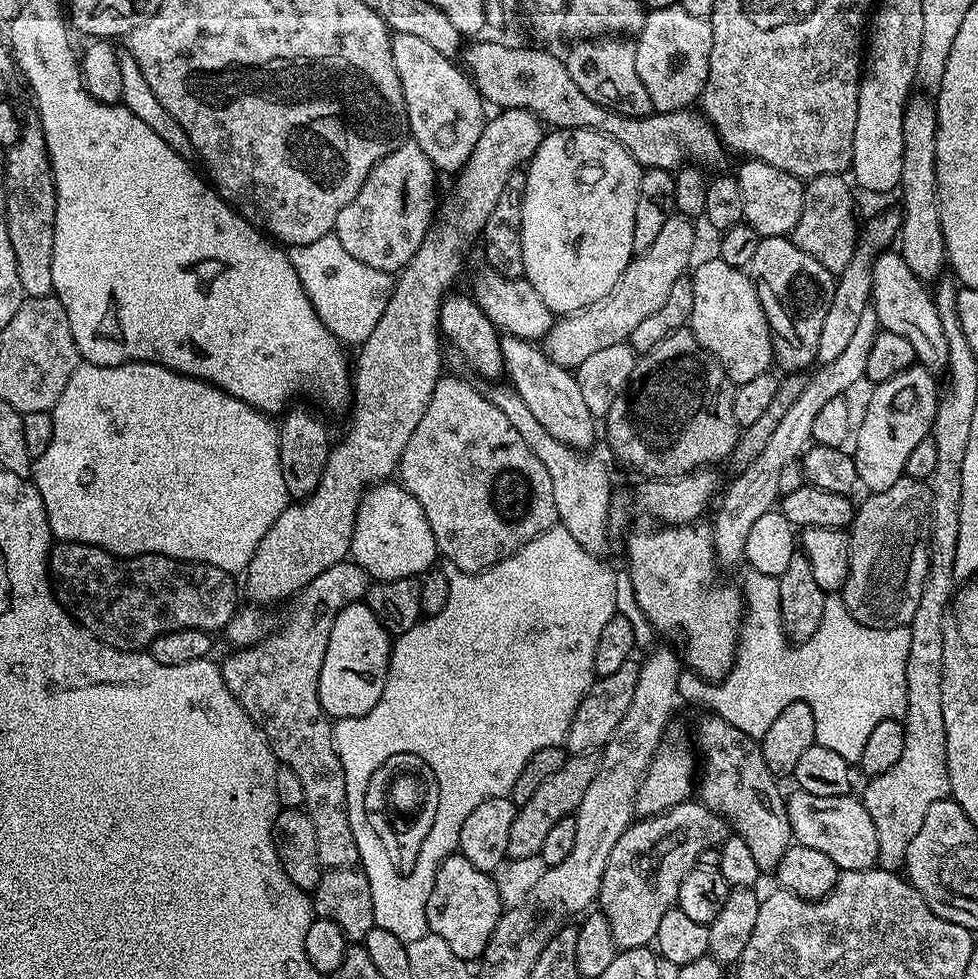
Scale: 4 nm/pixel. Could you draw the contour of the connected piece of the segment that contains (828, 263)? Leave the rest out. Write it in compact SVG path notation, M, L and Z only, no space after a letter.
M840 174L811 177L804 186L802 215L790 233L798 250L806 250L810 258L818 258L822 266L826 266L826 270L834 274L846 271L852 255L857 255L858 252L858 220L856 224L852 210L853 189L849 181L844 179Z

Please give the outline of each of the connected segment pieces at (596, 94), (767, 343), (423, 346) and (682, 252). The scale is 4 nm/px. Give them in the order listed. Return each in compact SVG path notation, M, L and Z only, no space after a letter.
M604 38L581 39L566 55L570 78L578 82L578 90L582 90L586 98L594 98L594 102L623 116L653 115L650 94L646 94L646 86L642 86L642 78L638 78L635 43L631 39L620 40L624 38L600 39Z
M718 258L704 260L691 273L694 286L694 310L690 327L694 338L721 364L733 385L739 386L758 378L774 364L772 332L760 305L756 285L747 271L726 266Z
M444 232L441 236L430 234L422 246L418 246L414 258L410 258L410 262L395 277L392 296L388 299L382 318L378 318L378 326L374 326L374 334L370 334L370 338L359 345L357 352L360 353L356 360L354 356L354 379L350 384L352 425L349 426L344 441L329 451L322 482L318 482L311 496L289 503L288 508L278 514L278 522L266 530L266 538L258 542L258 550L254 550L254 558L246 569L248 592L254 599L272 604L287 596L295 597L306 585L314 582L322 570L330 570L330 566L342 562L351 553L360 501L370 486L387 481L391 477L388 475L397 471L402 450L406 450L410 434L414 434L422 414L426 414L426 406L430 406L430 394L434 394L434 386L441 378L440 303L449 295L463 258L464 248L454 233Z
M680 214L666 218L650 250L633 255L626 270L622 270L622 280L616 283L610 294L606 294L606 298L555 321L546 337L546 355L558 366L574 370L597 350L631 341L635 327L665 304L674 282L689 271L695 248L695 226Z

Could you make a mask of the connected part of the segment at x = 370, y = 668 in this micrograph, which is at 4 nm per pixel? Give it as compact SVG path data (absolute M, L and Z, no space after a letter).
M367 602L346 606L346 610L334 618L326 658L322 662L322 674L318 674L318 698L329 718L333 721L355 716L364 718L370 710L374 710L386 686L392 646L390 634Z

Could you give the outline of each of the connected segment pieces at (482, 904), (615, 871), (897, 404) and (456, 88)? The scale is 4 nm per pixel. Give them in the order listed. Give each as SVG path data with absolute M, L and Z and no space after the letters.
M459 854L447 856L440 863L430 898L423 901L423 906L428 932L442 938L458 958L469 962L481 959L502 915L502 903L493 877Z
M685 802L629 824L610 852L598 899L617 949L646 948L655 941L662 914L676 904L682 878L697 867L703 851L724 843L724 827L724 817L699 802Z
M913 366L875 385L866 418L854 432L858 478L863 487L868 487L869 493L890 490L890 486L894 486L894 482L898 482L904 475L906 458L910 458L914 446L929 439L938 403L938 388L936 392L936 380L932 376L935 375L929 369Z
M397 32L392 38L392 53L398 82L402 82L411 139L422 146L426 158L430 158L437 169L463 169L474 146L478 146L478 138L482 138L486 123L484 97L455 59L438 54L438 50L422 42L422 38Z

